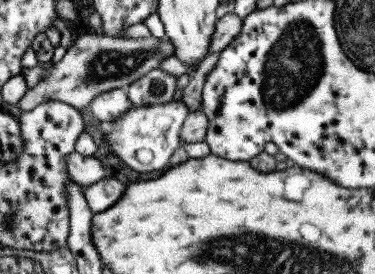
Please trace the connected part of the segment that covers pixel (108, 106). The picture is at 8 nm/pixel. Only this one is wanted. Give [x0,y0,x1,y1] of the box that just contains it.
[89,88,132,123]

